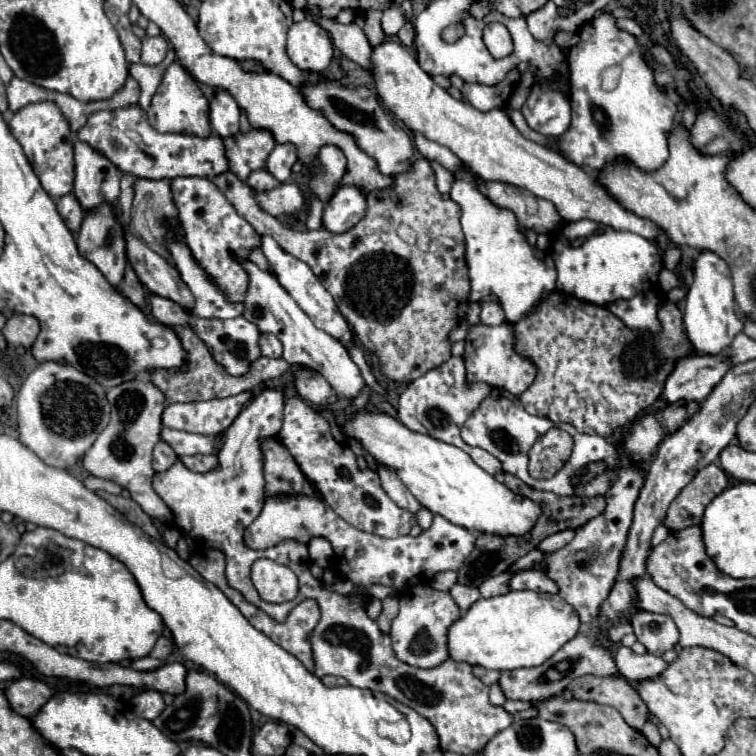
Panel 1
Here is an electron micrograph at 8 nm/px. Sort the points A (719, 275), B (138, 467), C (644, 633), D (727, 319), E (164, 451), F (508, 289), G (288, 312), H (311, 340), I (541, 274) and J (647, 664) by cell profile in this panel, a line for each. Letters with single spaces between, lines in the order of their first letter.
A D
B
C
E
F I
G H
J

